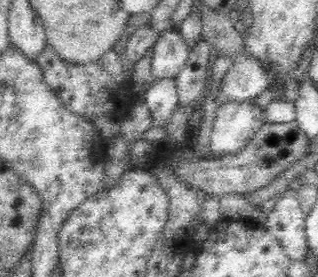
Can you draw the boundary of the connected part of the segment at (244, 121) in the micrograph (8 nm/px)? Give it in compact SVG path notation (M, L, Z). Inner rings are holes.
M249 100L218 107L210 133L210 158L223 159L244 150L264 125L263 112Z

